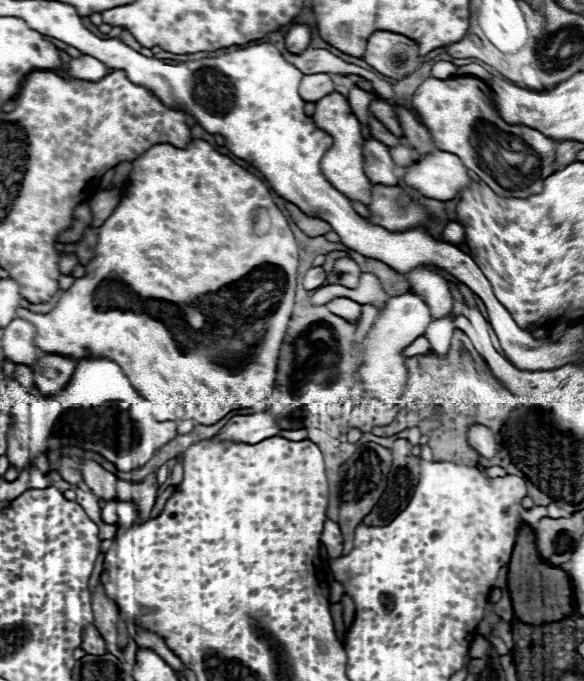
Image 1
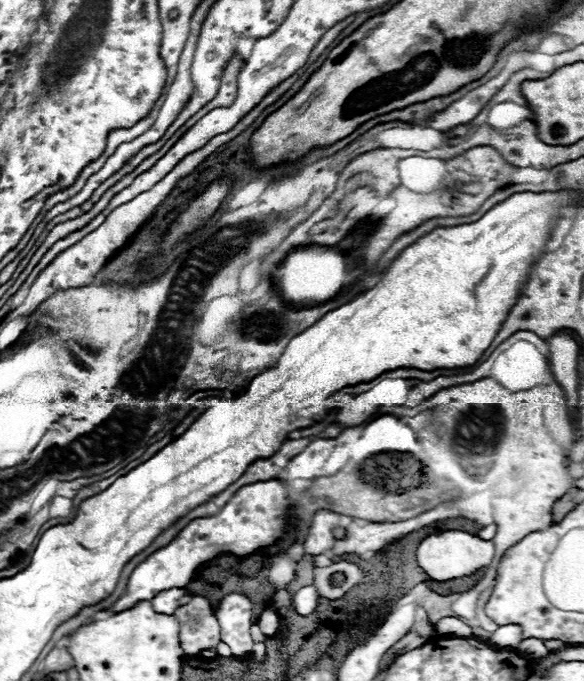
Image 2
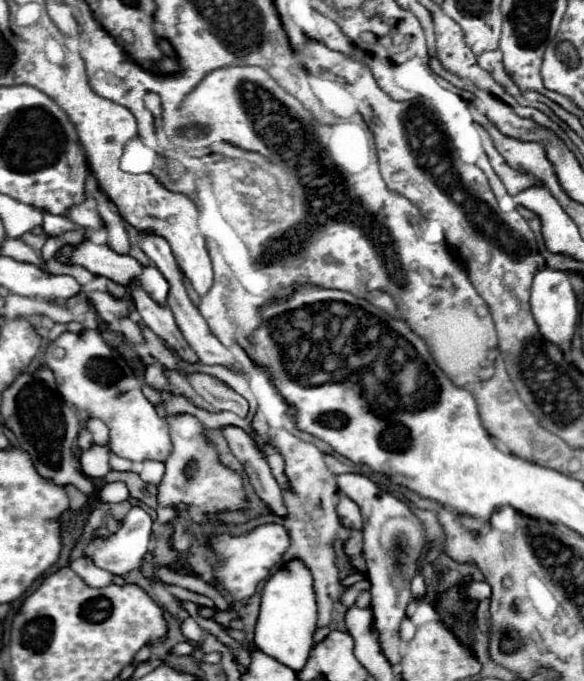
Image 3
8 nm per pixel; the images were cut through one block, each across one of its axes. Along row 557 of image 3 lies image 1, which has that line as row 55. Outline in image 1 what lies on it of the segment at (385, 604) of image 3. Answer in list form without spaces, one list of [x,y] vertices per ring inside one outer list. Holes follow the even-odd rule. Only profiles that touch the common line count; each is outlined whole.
[[[378,30],[368,38],[364,60],[380,74],[402,80],[420,66],[418,44],[402,34]]]

